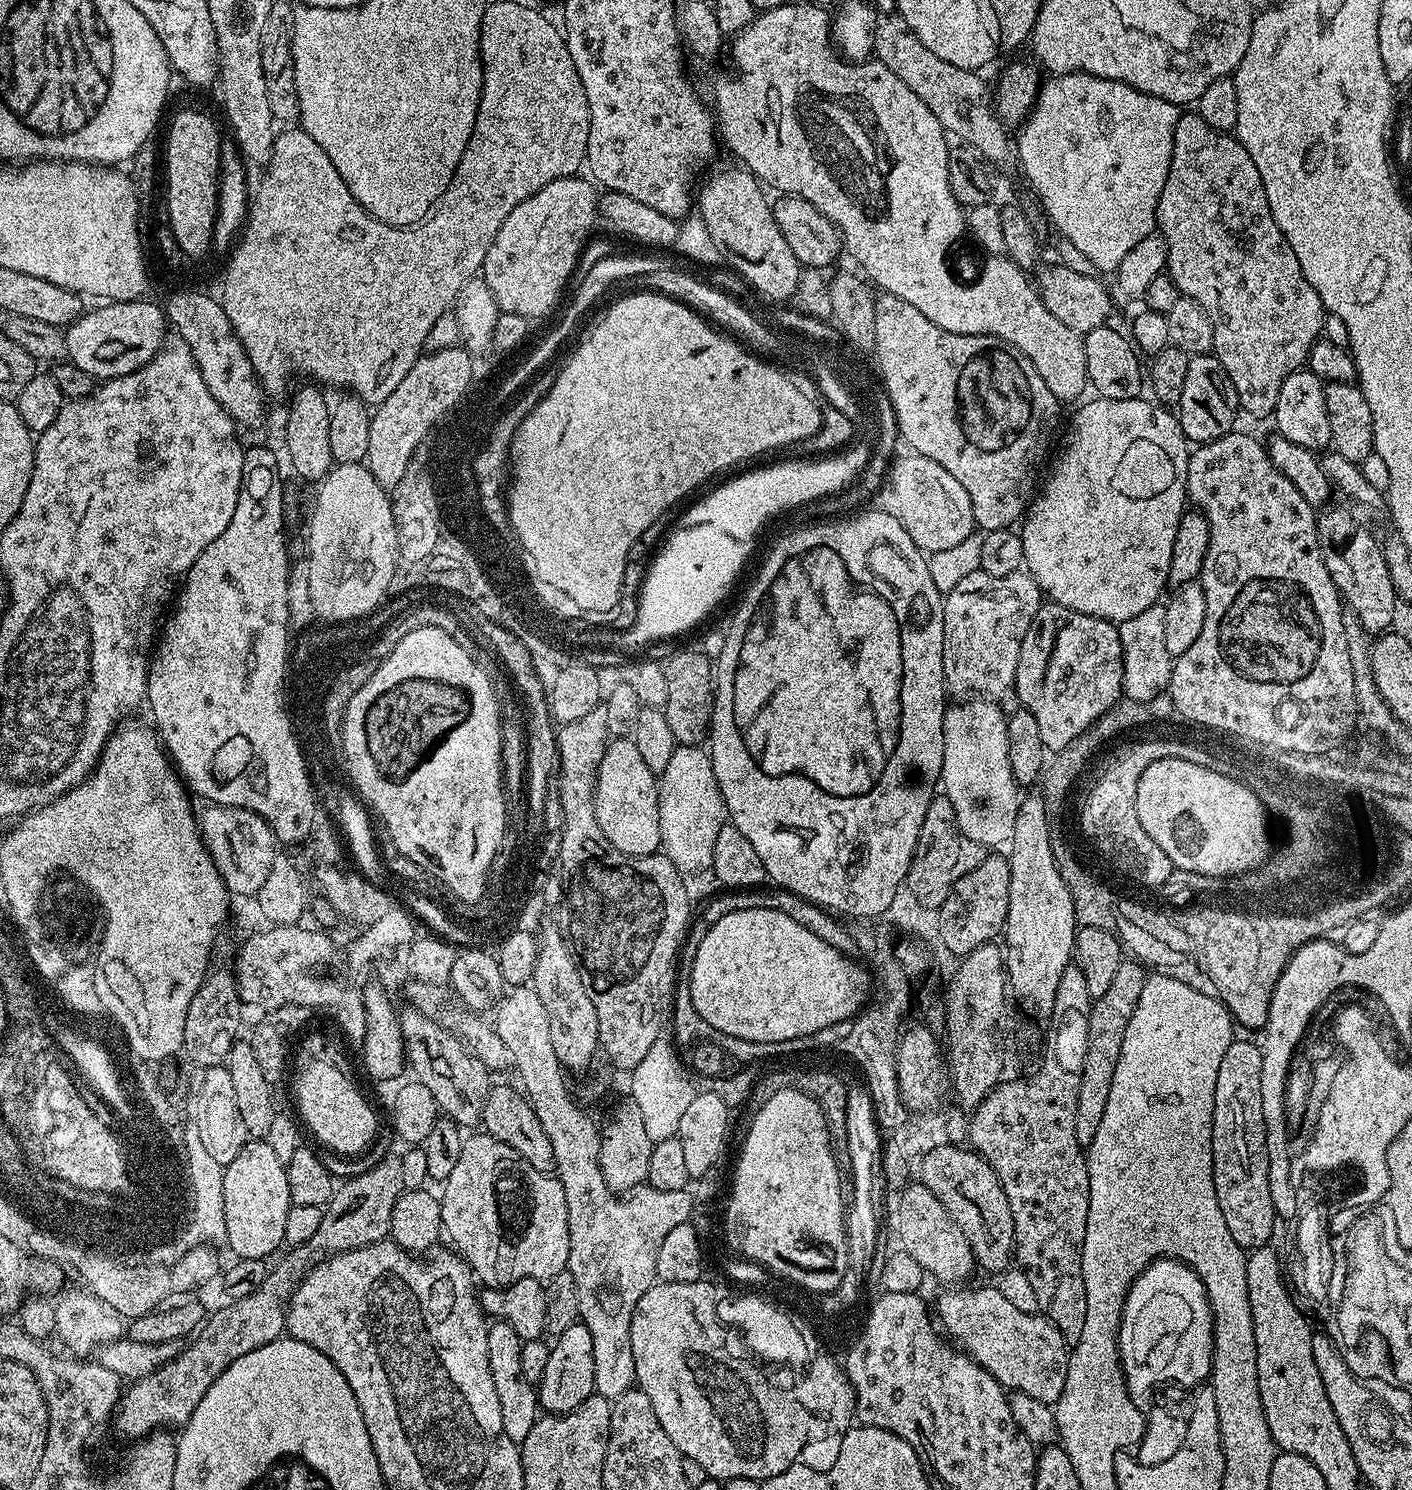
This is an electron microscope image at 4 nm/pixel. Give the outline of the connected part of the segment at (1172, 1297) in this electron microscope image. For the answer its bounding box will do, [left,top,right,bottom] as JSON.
[1120,1258,1214,1392]

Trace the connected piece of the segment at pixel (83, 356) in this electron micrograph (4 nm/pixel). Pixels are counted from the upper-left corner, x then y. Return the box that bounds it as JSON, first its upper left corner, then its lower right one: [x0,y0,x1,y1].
[63,298,166,382]

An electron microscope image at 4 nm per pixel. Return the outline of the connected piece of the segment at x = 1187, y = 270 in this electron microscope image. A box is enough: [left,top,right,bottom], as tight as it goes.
[1156,111,1326,417]

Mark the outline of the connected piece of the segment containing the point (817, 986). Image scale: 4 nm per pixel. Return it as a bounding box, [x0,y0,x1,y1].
[686,908,874,1046]

